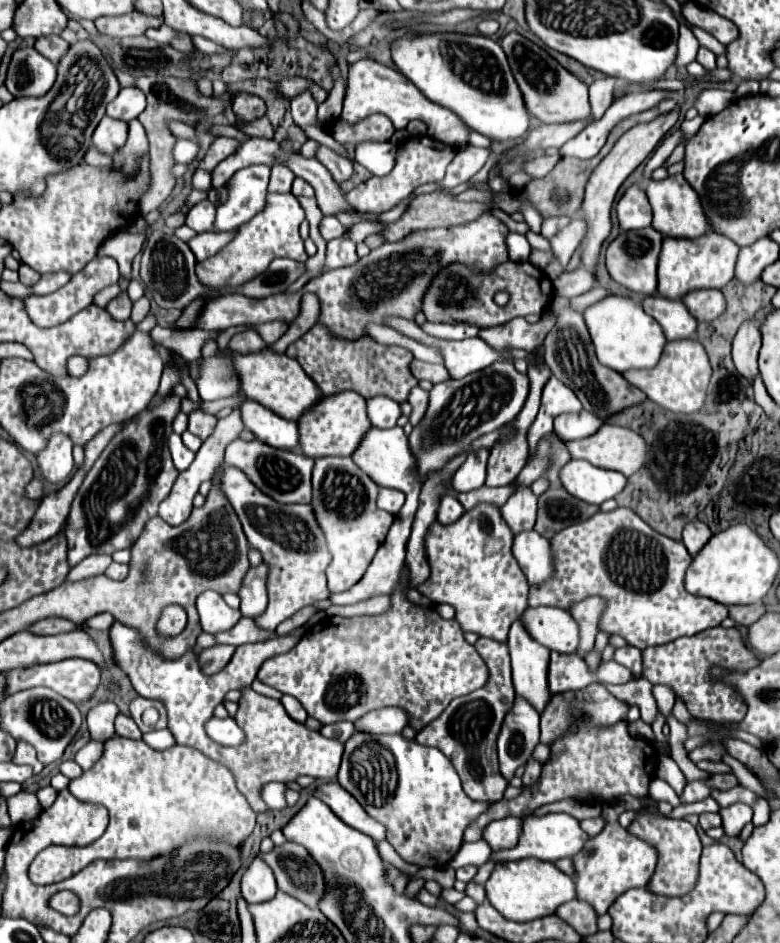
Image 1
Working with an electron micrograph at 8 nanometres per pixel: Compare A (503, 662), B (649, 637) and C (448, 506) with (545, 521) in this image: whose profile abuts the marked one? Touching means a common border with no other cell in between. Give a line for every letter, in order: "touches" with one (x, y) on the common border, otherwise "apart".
A: apart
B: touches (573, 524)
C: apart

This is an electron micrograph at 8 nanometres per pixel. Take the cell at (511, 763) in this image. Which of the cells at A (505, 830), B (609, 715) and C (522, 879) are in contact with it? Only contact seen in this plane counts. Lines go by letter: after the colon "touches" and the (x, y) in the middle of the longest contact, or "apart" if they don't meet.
A: apart
B: touches (539, 728)
C: apart

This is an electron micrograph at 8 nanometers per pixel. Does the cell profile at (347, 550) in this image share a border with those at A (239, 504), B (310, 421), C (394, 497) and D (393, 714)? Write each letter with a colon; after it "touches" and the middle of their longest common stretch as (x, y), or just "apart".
A: touches (326, 546)
B: touches (332, 456)
C: touches (380, 506)
D: apart

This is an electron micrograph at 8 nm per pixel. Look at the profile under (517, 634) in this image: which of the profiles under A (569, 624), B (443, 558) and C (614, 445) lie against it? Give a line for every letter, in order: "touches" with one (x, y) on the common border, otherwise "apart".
A: touches (533, 636)
B: touches (510, 627)
C: apart

